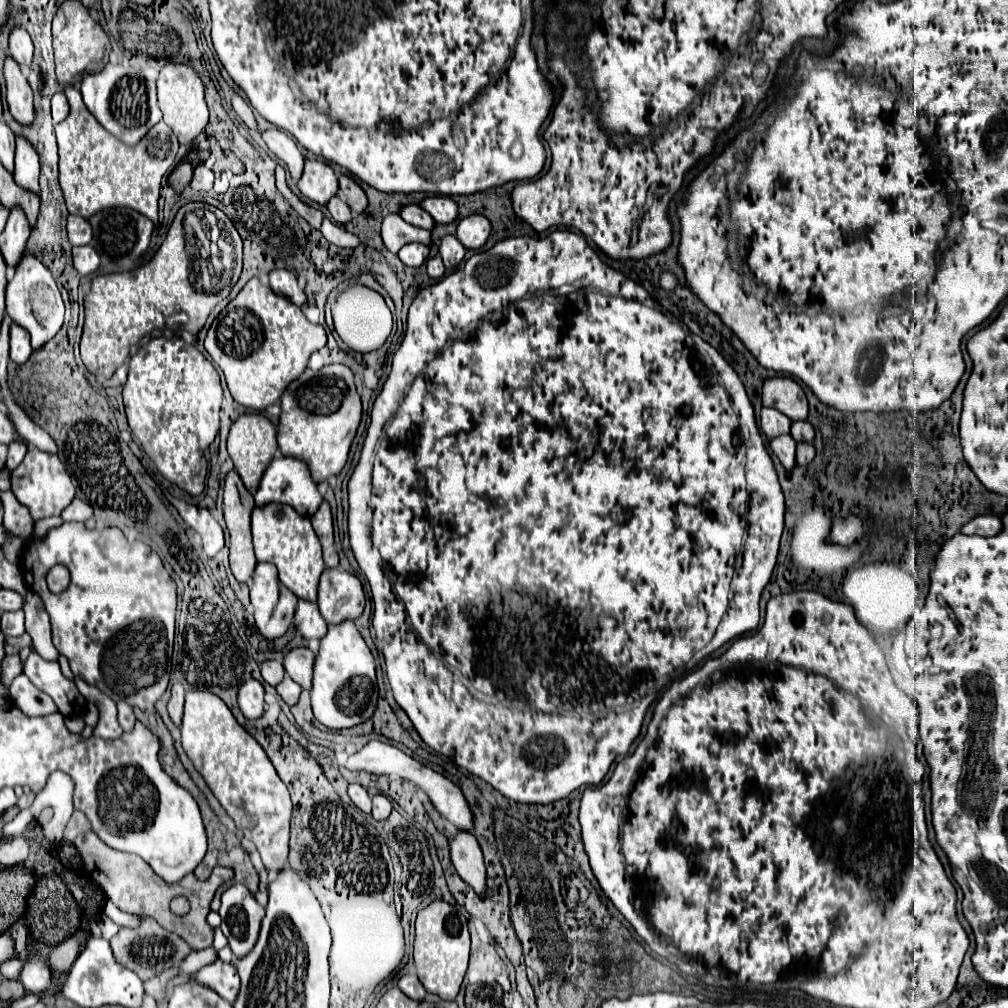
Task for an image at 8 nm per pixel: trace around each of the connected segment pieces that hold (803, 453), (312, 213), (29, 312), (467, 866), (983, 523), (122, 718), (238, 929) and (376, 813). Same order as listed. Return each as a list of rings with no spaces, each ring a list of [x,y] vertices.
[[[801,442],[801,444],[797,446],[797,464],[799,464],[799,466],[807,466],[813,458],[815,458],[815,448],[813,448],[813,444]]]
[[[277,166],[277,188],[279,188],[279,192],[285,196],[285,200],[291,204],[291,208],[293,208],[301,218],[305,218],[313,228],[317,228],[317,230],[321,228],[321,220],[323,220],[321,210],[305,204],[301,198],[297,198],[297,196],[289,190],[287,180],[285,180],[285,168],[283,168],[283,166]]]
[[[23,256],[19,268],[15,268],[13,280],[7,284],[7,316],[29,332],[33,350],[41,348],[57,334],[63,324],[63,312],[65,306],[61,300],[61,292],[57,290],[51,272],[43,264],[39,264],[35,256]]]
[[[459,832],[455,838],[449,840],[449,844],[451,844],[451,860],[459,876],[477,892],[479,898],[485,898],[487,872],[479,842],[475,840],[473,834]]]
[[[981,514],[967,522],[961,532],[963,534],[977,534],[977,536],[995,536],[1001,530],[1001,518],[995,514]]]
[[[117,702],[117,708],[119,708],[119,724],[125,732],[131,732],[137,718],[133,714],[133,706],[129,706],[127,702]]]
[[[233,884],[221,896],[219,914],[223,918],[221,930],[235,958],[247,956],[259,938],[265,908],[257,904],[255,896],[251,896],[243,884]]]
[[[383,794],[373,796],[373,818],[385,820],[391,814],[391,802]]]

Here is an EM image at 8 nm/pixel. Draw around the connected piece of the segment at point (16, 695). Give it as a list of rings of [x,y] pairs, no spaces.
[[[25,674],[13,678],[9,694],[17,708],[21,708],[27,716],[43,716],[57,710],[55,704],[51,704],[51,698],[45,692],[39,692],[39,688],[35,688]]]

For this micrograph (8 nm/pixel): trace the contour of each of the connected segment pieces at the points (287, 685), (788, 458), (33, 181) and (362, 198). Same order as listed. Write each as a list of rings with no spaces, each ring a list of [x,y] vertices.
[[[289,676],[283,678],[283,682],[277,686],[277,694],[283,698],[283,702],[287,706],[293,706],[297,700],[299,700],[299,694],[301,694],[301,686],[295,684]]]
[[[789,434],[787,436],[777,436],[775,440],[771,440],[769,446],[775,452],[775,456],[781,460],[785,470],[795,468],[795,446],[797,446],[797,442]]]
[[[17,136],[17,152],[15,152],[15,182],[33,192],[33,194],[41,194],[39,192],[39,156],[35,150],[31,150],[31,144]]]
[[[339,176],[339,190],[343,194],[343,198],[347,200],[349,208],[353,210],[353,214],[363,214],[367,208],[367,196],[363,192],[363,188],[349,176]]]

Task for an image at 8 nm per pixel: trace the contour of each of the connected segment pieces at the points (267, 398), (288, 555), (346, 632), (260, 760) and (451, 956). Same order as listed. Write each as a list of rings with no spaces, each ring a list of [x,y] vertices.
[[[251,278],[245,288],[227,304],[227,308],[213,320],[205,336],[205,350],[217,362],[227,378],[231,396],[245,408],[265,410],[267,406],[279,402],[285,388],[297,380],[307,368],[309,356],[327,344],[327,334],[323,326],[311,324],[299,306],[291,304],[287,298],[277,296],[269,286],[263,286],[259,278]]]
[[[267,504],[253,510],[253,546],[259,562],[271,562],[279,570],[279,580],[297,596],[317,602],[319,576],[325,570],[319,538],[309,518],[299,516],[287,504]]]
[[[343,622],[339,626],[329,626],[325,638],[321,638],[321,648],[315,660],[315,676],[311,690],[311,706],[315,718],[329,730],[353,728],[361,722],[367,722],[377,708],[377,676],[375,676],[375,658],[357,632],[355,624]]]
[[[191,690],[185,694],[181,736],[189,760],[203,776],[205,784],[215,794],[225,812],[233,818],[235,826],[243,830],[245,838],[257,846],[265,868],[275,872],[283,868],[287,864],[289,820],[293,804],[287,786],[277,776],[263,748],[259,748],[259,742],[243,732],[219,696],[203,690]]]
[[[443,900],[431,902],[417,914],[415,922],[415,966],[417,976],[427,992],[443,1000],[455,1000],[469,964],[469,930],[467,918]]]

